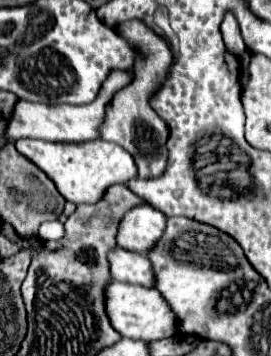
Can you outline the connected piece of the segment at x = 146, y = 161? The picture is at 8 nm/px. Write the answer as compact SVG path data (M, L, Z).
M141 20L123 22L117 26L117 32L121 36L125 36L129 42L137 44L137 48L141 50L141 54L139 54L141 60L137 60L137 64L135 64L135 74L139 74L139 76L123 92L119 92L111 104L107 104L107 118L101 128L101 138L125 148L135 158L135 164L139 168L139 178L149 180L149 178L163 176L163 172L167 168L169 128L161 120L161 116L157 116L157 112L153 112L153 108L149 106L149 100L153 98L157 88L161 88L163 80L167 80L169 68L173 64L173 52L169 48L167 40L163 36L155 34Z

